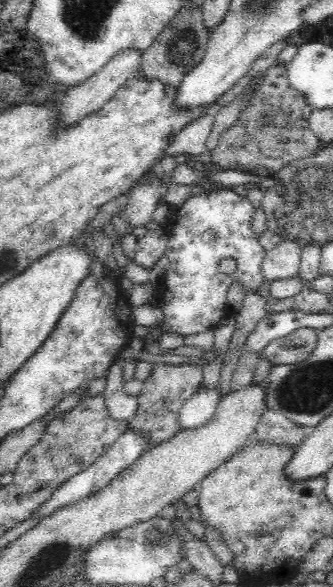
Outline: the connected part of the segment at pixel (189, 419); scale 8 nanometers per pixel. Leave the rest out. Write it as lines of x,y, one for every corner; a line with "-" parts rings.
219,385
216,388
202,387
193,395
189,397
181,411
179,411
179,426
181,429
195,429
203,425
213,414
221,396
219,395

